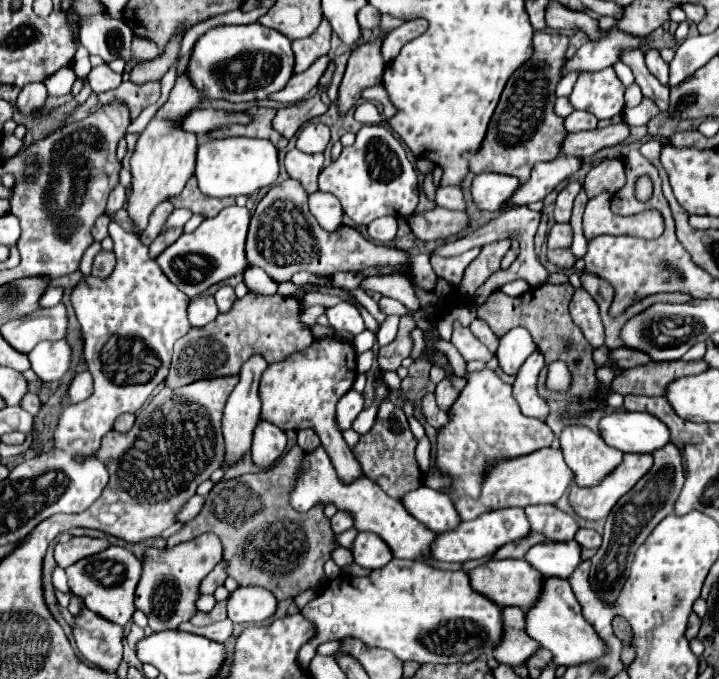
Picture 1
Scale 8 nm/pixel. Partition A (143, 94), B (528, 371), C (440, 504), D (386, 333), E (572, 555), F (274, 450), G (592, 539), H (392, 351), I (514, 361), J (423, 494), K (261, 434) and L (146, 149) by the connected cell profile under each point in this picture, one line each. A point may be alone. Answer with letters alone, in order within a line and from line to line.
A
B
C J
D
E
F K
G
H
I
L

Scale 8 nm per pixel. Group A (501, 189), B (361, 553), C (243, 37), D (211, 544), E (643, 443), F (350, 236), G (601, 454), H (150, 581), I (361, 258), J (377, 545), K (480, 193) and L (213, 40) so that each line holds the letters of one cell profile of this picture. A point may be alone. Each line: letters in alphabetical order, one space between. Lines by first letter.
A K
B J
C L
D H
E
F I
G

